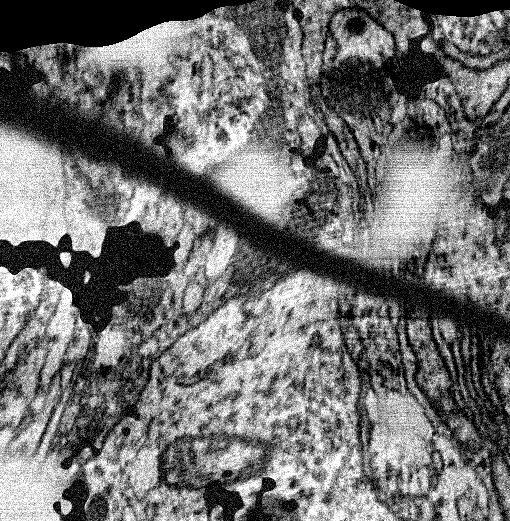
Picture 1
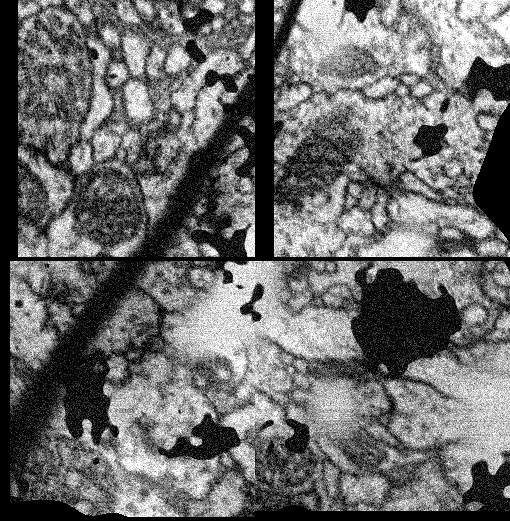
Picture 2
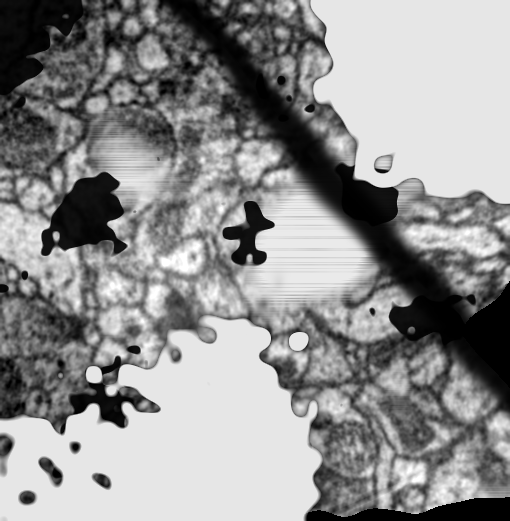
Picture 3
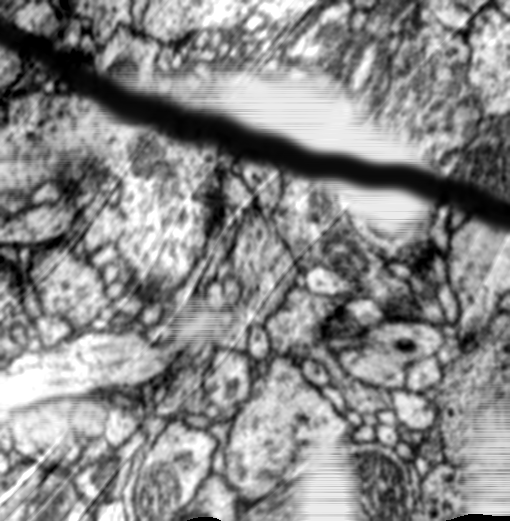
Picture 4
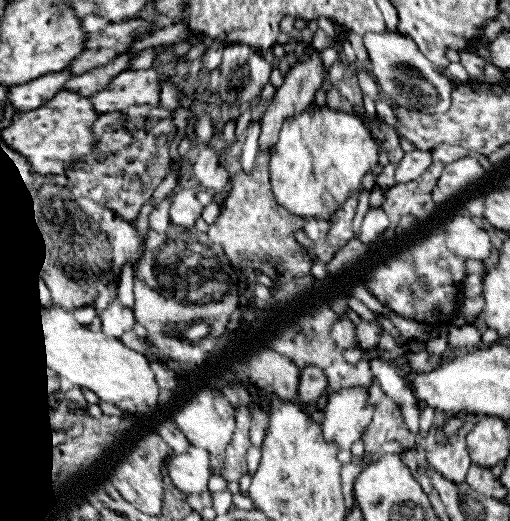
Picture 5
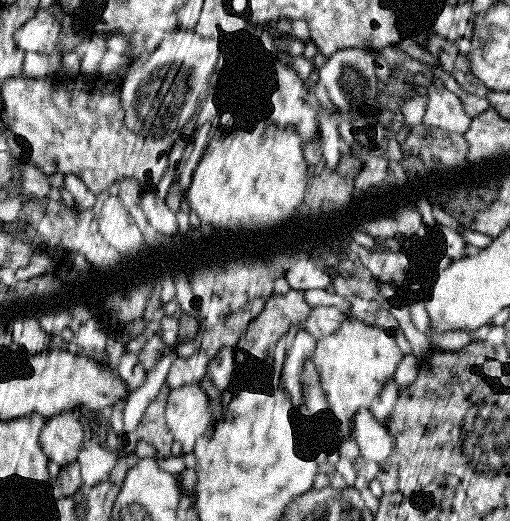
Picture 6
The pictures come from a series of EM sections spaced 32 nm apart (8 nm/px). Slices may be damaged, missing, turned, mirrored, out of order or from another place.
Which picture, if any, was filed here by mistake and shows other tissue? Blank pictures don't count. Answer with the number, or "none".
1

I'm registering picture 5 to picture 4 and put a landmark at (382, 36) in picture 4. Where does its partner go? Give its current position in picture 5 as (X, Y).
(192, 104)

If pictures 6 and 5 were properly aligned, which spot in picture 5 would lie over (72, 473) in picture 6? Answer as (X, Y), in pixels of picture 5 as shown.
(477, 474)

